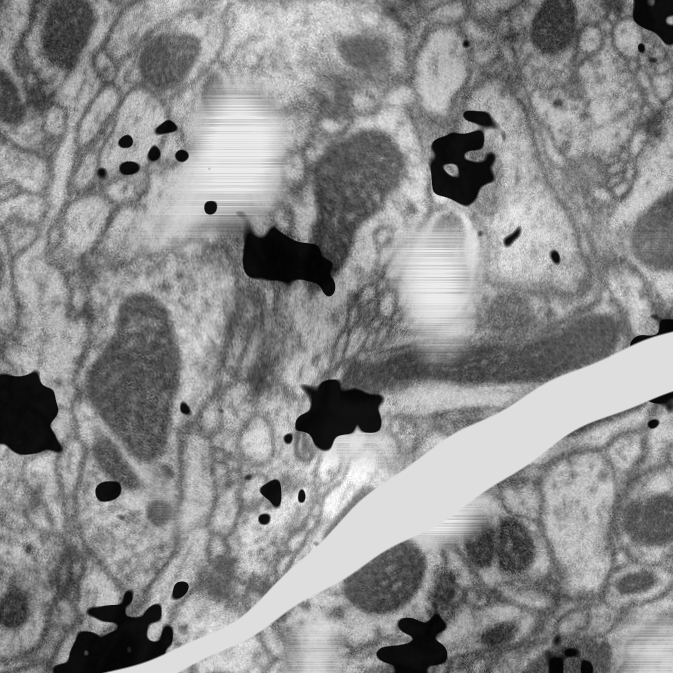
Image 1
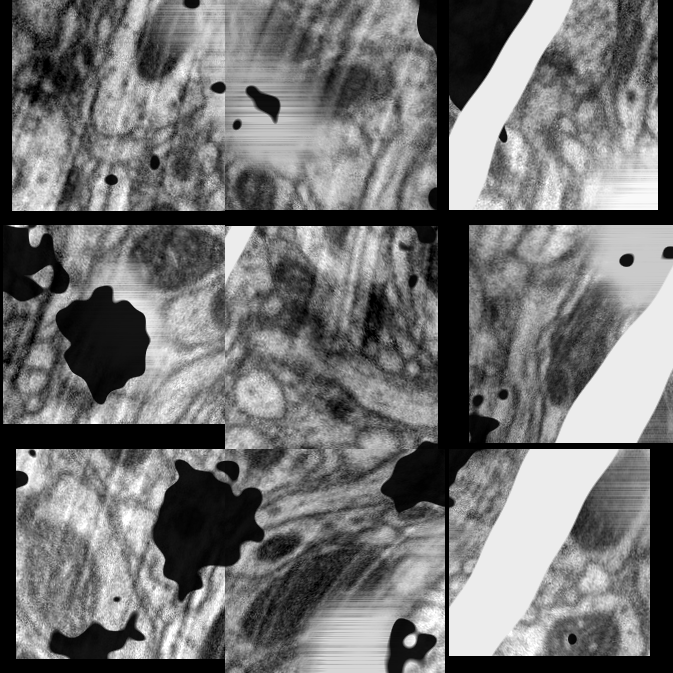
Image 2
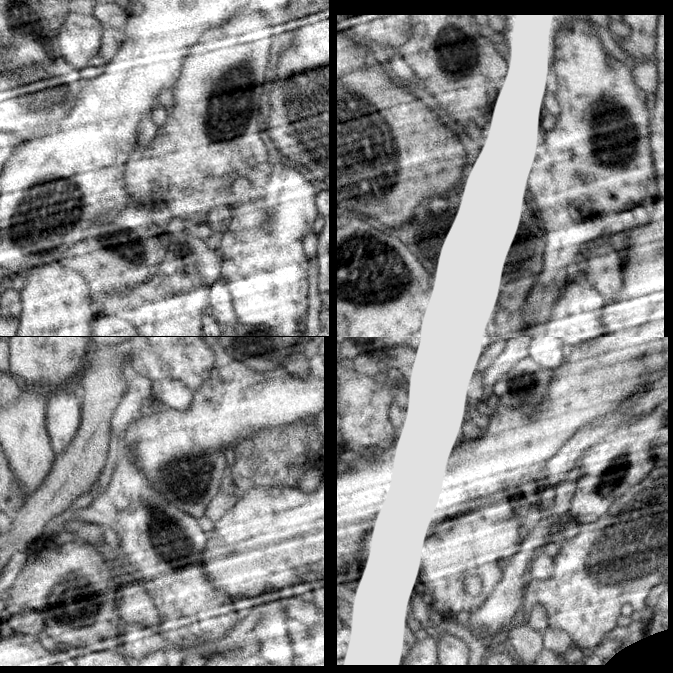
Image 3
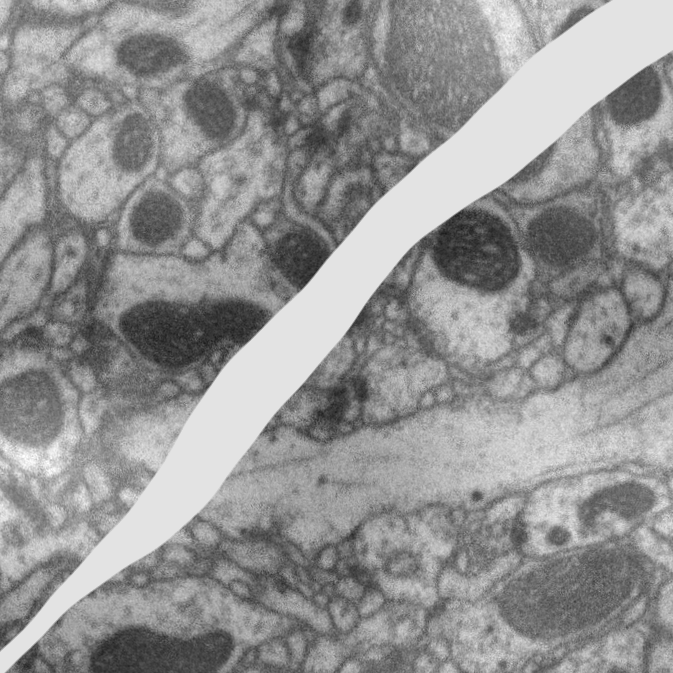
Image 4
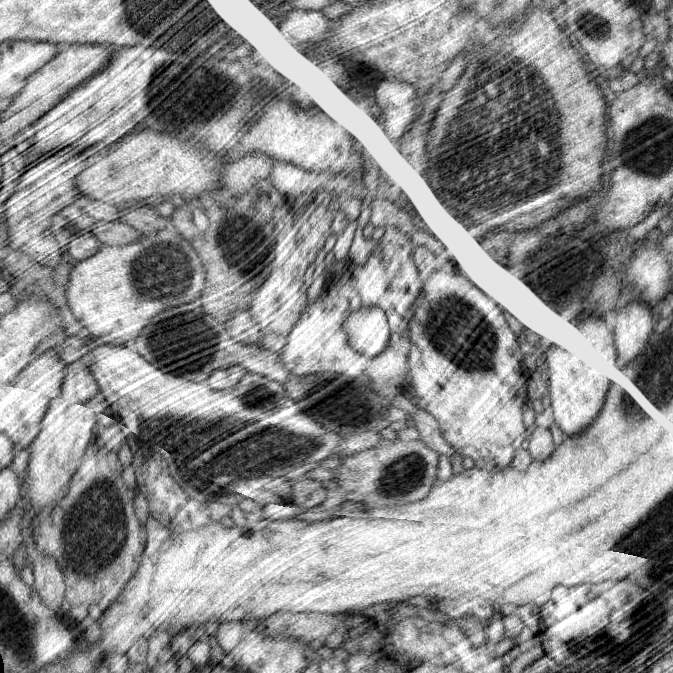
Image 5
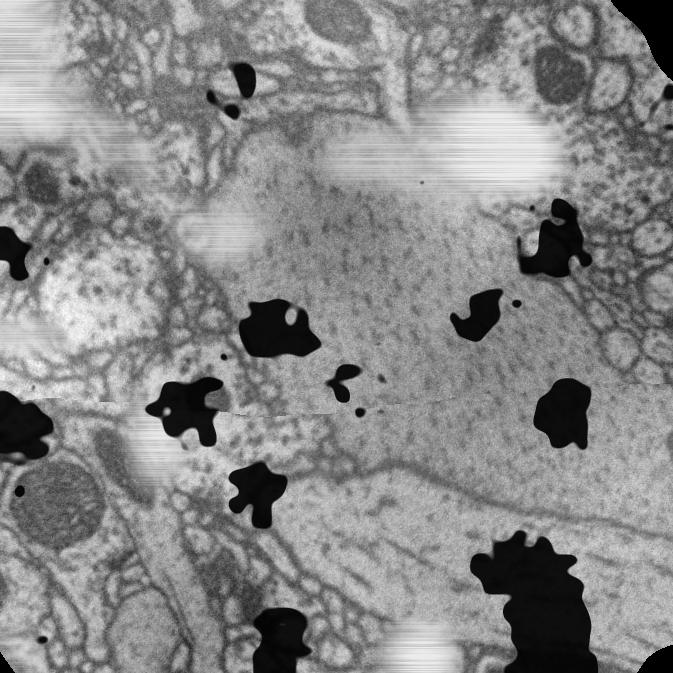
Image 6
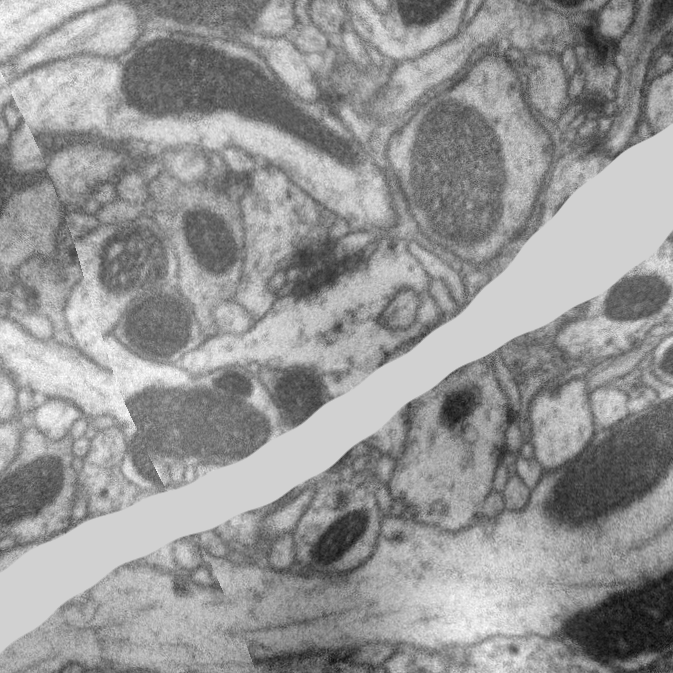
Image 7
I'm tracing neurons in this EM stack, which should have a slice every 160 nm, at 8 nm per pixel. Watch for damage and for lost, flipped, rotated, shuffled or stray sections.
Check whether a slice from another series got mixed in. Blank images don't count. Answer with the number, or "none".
6

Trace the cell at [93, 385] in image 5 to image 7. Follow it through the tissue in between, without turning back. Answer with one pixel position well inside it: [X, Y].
[56, 418]

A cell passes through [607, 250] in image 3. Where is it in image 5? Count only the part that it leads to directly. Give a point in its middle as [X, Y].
[632, 329]

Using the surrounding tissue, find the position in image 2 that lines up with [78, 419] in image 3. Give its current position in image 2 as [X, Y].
[558, 251]

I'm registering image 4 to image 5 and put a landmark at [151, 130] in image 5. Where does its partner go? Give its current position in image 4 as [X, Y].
[127, 21]

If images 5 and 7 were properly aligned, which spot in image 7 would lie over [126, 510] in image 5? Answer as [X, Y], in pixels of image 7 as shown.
[63, 488]

